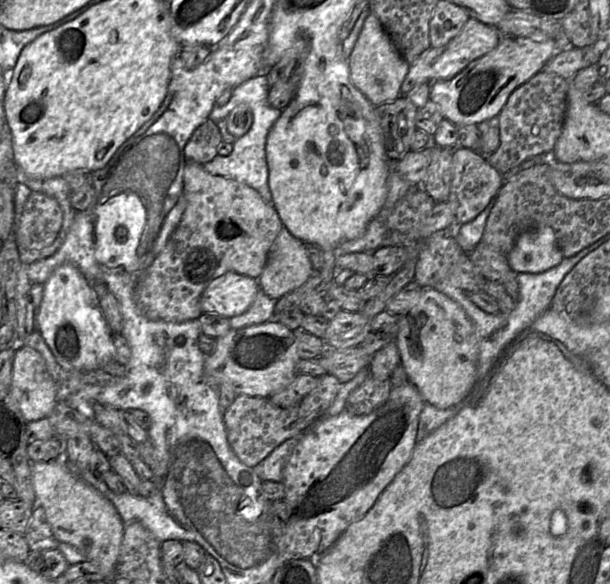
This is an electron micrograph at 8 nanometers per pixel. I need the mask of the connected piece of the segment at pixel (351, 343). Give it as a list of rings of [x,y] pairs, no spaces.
[[[340,310],[329,321],[328,328],[322,339],[327,347],[332,349],[346,349],[360,345],[365,339],[370,319],[359,312]]]

